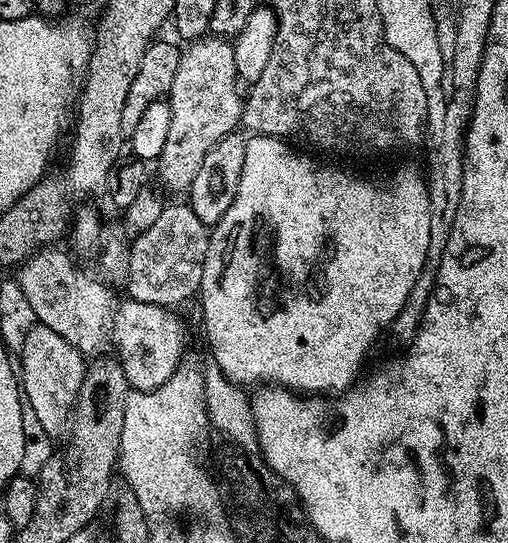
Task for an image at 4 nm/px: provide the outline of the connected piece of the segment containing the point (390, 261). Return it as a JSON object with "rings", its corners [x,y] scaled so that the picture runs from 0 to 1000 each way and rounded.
{"rings":[[[490,249],[482,262],[484,284],[478,293],[474,331],[469,335],[467,354],[461,357],[459,372],[453,374],[451,385],[437,394],[437,401],[415,422],[409,436],[409,459],[406,460],[406,483],[398,490],[398,519],[390,540],[394,567],[402,573],[402,611],[409,617],[409,648],[421,667],[435,676],[437,689],[455,707],[490,711],[549,711],[569,718],[581,718],[591,726],[667,726],[693,713],[703,705],[711,691],[709,676],[717,670],[717,661],[724,656],[724,646],[732,641],[732,632],[748,619],[748,610],[762,606],[780,586],[789,582],[803,560],[803,551],[815,545],[827,521],[827,506],[839,483],[839,468],[846,460],[846,365],[843,363],[843,335],[833,315],[819,309],[787,309],[774,320],[766,331],[756,331],[750,339],[738,339],[732,331],[715,331],[709,324],[699,324],[693,317],[675,317],[669,309],[652,309],[646,302],[620,302],[606,287],[596,287],[591,280],[581,280],[573,273],[565,256],[549,250],[508,250]]]}

